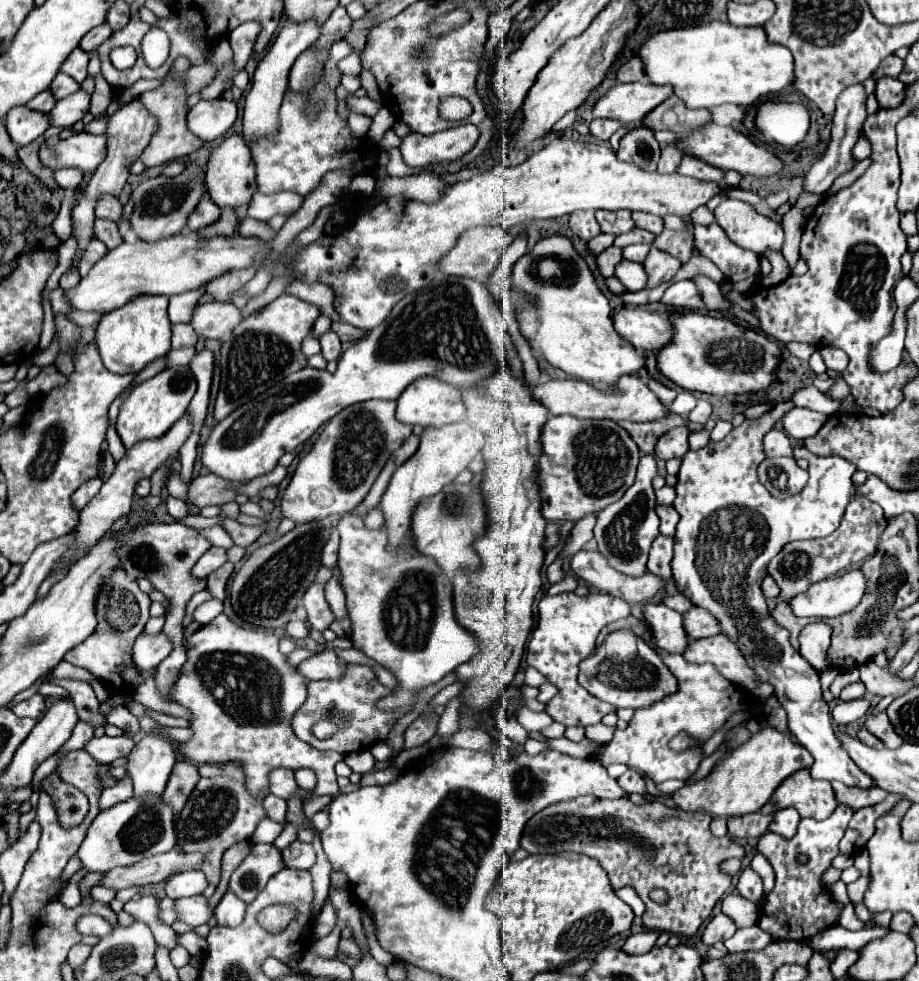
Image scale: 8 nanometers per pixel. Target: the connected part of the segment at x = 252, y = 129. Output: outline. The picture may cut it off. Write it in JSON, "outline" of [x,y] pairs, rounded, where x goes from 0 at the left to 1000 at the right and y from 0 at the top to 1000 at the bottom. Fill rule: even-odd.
{"outline":[[[341,20],[328,22],[328,24],[319,24],[312,22],[308,27],[308,31],[304,33],[304,37],[299,39],[297,47],[293,49],[293,53],[288,55],[288,59],[282,63],[277,77],[275,77],[275,86],[271,90],[271,94],[267,96],[267,116],[264,116],[264,139],[271,145],[277,143],[286,143],[291,139],[299,139],[304,133],[304,110],[308,104],[308,96],[312,92],[312,77],[314,71],[321,63],[321,59],[332,53],[343,41],[347,39],[347,27]]]}

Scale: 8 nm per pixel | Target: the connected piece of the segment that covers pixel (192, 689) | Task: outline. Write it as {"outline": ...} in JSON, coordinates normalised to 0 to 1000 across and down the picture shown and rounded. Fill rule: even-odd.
{"outline":[[[256,634],[238,638],[219,638],[214,646],[203,650],[203,675],[199,677],[197,687],[186,703],[185,714],[202,721],[209,728],[206,742],[211,748],[206,756],[195,758],[195,767],[201,775],[208,775],[210,779],[247,779],[260,775],[267,787],[269,805],[282,813],[288,813],[293,809],[295,785],[325,785],[330,781],[338,783],[345,789],[345,801],[339,806],[339,811],[367,811],[369,801],[365,791],[365,779],[369,777],[369,769],[349,767],[338,758],[328,756],[317,742],[317,732],[328,722],[332,712],[334,691],[330,691],[323,679],[317,679],[312,675],[312,669],[304,665],[304,648],[284,642],[271,642],[258,638]],[[217,683],[227,683],[227,703],[223,701]]]}

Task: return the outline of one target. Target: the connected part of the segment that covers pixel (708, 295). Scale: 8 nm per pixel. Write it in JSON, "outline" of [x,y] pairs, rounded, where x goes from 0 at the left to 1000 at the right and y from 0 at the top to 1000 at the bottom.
{"outline":[[[756,281],[752,283],[756,290],[758,290],[758,296],[763,298],[763,306],[767,308],[767,312],[771,316],[787,316],[787,314],[793,314],[793,306],[787,306],[785,302],[785,292],[780,287],[776,287],[774,283],[769,281]]]}

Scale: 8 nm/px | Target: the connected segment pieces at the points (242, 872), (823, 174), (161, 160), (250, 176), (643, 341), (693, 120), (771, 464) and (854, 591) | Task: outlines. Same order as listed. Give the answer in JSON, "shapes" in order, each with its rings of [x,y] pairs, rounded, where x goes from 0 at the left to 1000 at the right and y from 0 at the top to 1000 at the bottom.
{"shapes":[[[[273,860],[273,869],[254,889],[249,905],[254,905],[262,917],[273,919],[288,905],[291,897],[308,885],[306,869],[297,860]]],[[[926,86],[915,94],[915,98],[911,100],[911,112],[909,112],[909,118],[906,118],[906,141],[904,141],[902,151],[898,153],[898,157],[878,175],[878,179],[874,183],[874,196],[896,198],[904,192],[904,188],[911,179],[924,175],[930,169],[930,165],[926,161],[926,151],[935,141],[935,133],[937,133],[939,122],[943,120],[941,104],[943,104],[943,96],[941,96],[939,86]]],[[[190,80],[188,84],[184,86],[178,86],[177,88],[171,90],[171,92],[165,92],[158,94],[151,98],[147,98],[147,102],[153,103],[169,103],[169,108],[158,108],[164,118],[171,120],[171,135],[166,137],[162,149],[156,153],[156,157],[151,159],[151,163],[164,171],[164,169],[173,169],[173,167],[180,167],[184,163],[190,163],[190,161],[199,161],[212,153],[217,153],[221,147],[214,139],[210,139],[203,130],[203,96],[199,94],[199,88],[195,88],[197,84]]],[[[262,137],[247,139],[227,159],[225,175],[223,175],[223,190],[227,202],[240,212],[267,212],[273,200],[280,196],[277,188],[277,165],[273,161],[273,153],[269,151]]],[[[682,316],[667,320],[669,334],[693,357],[719,357],[732,345],[732,330],[724,320],[711,320],[704,316]]],[[[730,98],[721,106],[717,106],[700,122],[700,126],[706,126],[706,130],[711,133],[732,133],[737,137],[750,137],[771,124],[774,124],[771,112],[750,112],[745,104],[737,98]]],[[[832,467],[824,477],[828,493],[841,506],[863,506],[878,493],[878,481],[872,479],[865,467]]],[[[930,579],[885,595],[880,601],[861,610],[859,618],[869,630],[906,630],[926,624],[935,616],[937,606],[941,606],[941,589],[937,581]]]]}

